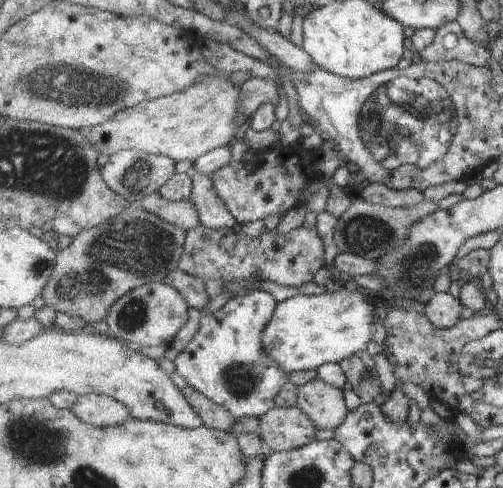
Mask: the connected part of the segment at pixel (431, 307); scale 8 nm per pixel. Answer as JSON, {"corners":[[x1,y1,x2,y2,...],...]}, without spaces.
{"corners":[[435,293,425,305,424,314,434,322,439,329,449,329,461,321,463,305,459,298,448,293]]}

